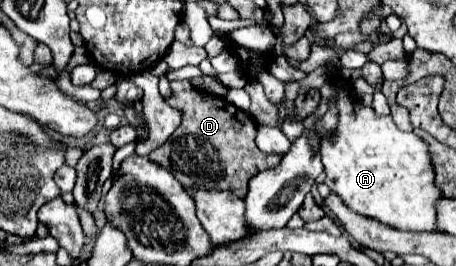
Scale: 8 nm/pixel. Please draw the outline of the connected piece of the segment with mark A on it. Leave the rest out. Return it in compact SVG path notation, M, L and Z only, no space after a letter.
M330 78L322 88L322 102L314 114L304 118L306 128L314 128L326 114L330 98L338 106L338 128L330 138L322 138L322 164L326 170L326 184L334 190L344 204L364 216L378 218L388 226L400 230L436 230L434 202L440 198L440 190L434 186L434 170L426 144L412 132L402 132L394 126L392 116L374 114L372 106L364 106L360 100L342 94L352 94L350 82L344 78Z

